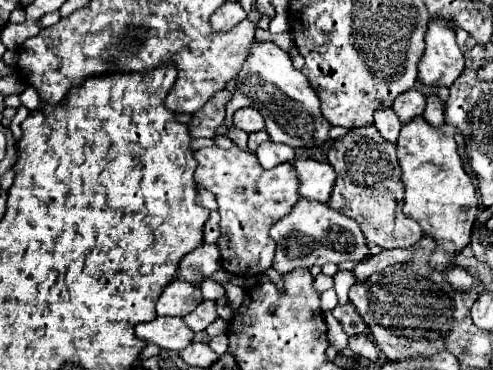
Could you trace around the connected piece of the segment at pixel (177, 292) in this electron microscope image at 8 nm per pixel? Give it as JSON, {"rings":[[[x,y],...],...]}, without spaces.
{"rings":[[[173,280],[165,286],[159,302],[157,302],[157,316],[185,316],[201,304],[201,290],[183,280]]]}

